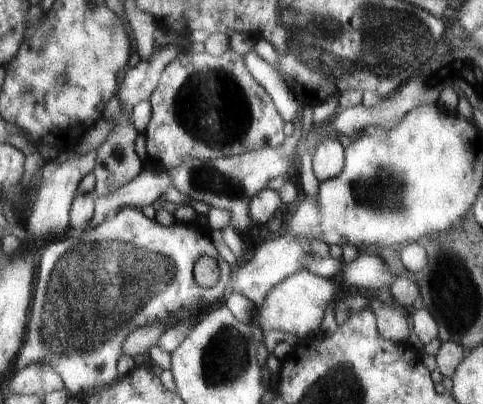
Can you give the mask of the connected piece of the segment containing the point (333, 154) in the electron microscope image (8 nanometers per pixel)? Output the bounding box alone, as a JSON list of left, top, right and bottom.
[312,136,345,183]

